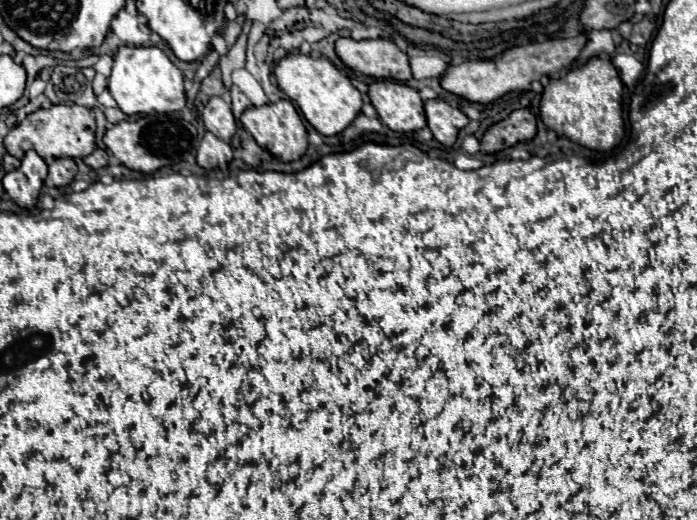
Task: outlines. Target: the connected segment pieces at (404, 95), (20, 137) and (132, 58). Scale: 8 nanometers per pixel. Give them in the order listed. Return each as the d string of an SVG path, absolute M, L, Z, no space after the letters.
M374 80L368 86L368 96L384 126L394 132L416 132L426 126L422 98L418 90L396 80Z
M56 104L48 110L40 108L32 114L28 114L20 124L16 124L8 132L8 136L4 138L4 146L18 160L22 160L24 152L28 152L28 150L36 150L44 160L60 158L60 156L84 158L96 148L94 132L96 132L96 122L94 122L94 114L90 108L76 106L76 104L72 104L72 106Z
M120 46L114 56L112 74L108 78L108 90L118 102L118 108L128 116L178 112L186 106L182 72L158 46Z

